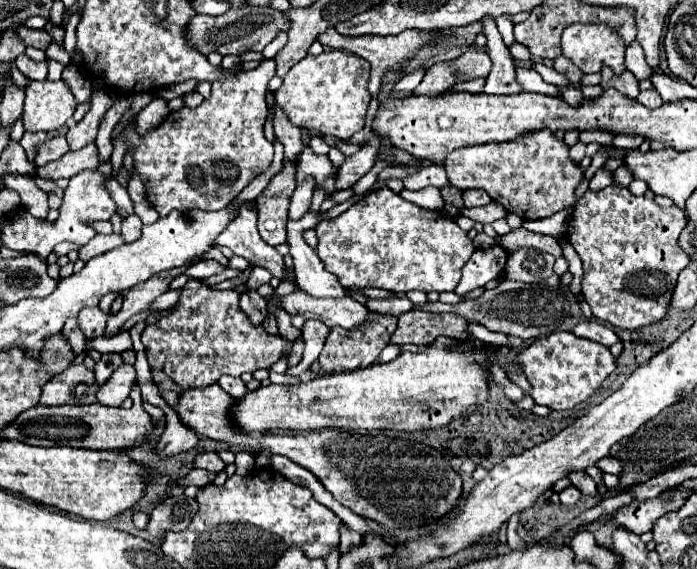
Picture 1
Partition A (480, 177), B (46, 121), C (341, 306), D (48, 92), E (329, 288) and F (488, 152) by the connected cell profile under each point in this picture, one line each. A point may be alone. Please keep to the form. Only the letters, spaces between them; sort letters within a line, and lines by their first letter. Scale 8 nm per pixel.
A F
B D
C
E

